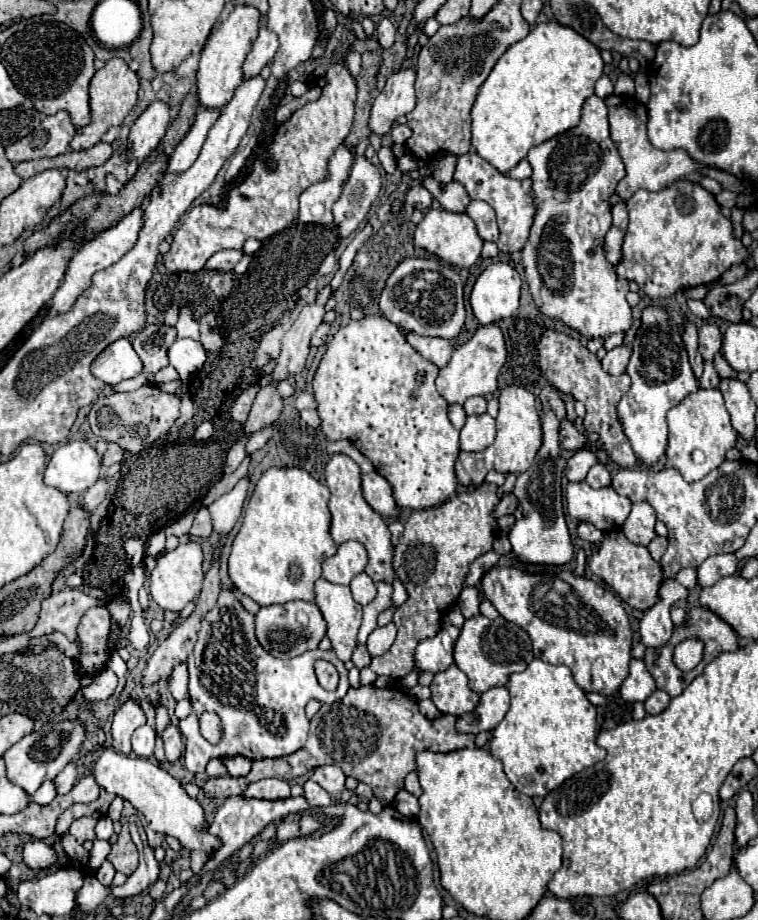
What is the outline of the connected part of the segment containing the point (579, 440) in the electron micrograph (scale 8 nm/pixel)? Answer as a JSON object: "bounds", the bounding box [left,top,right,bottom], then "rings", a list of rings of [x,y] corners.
{"bounds":[558,420,586,450],"rings":[[[562,420],[560,428],[558,428],[558,434],[560,434],[560,444],[562,444],[562,450],[580,450],[584,444],[586,444],[586,436],[582,436],[570,420]]]}

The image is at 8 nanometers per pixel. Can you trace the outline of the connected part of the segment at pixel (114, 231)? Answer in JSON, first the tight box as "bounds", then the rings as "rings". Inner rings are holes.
{"bounds":[48,208,142,316],"rings":[[[136,208],[136,210],[132,210],[128,216],[124,216],[116,226],[112,226],[112,228],[100,232],[98,236],[94,236],[92,240],[84,242],[84,244],[74,252],[74,256],[72,256],[72,260],[70,260],[70,266],[68,266],[68,272],[66,272],[66,278],[64,278],[62,286],[58,288],[58,292],[54,294],[54,298],[50,300],[50,312],[48,312],[48,316],[56,316],[56,314],[60,314],[60,312],[70,310],[70,306],[72,306],[74,300],[82,294],[82,290],[86,290],[86,288],[90,286],[92,274],[98,272],[98,270],[104,270],[104,268],[108,268],[108,266],[112,266],[114,262],[118,262],[118,260],[132,248],[132,244],[134,244],[136,238],[138,238],[140,228],[142,228],[142,210]]]}

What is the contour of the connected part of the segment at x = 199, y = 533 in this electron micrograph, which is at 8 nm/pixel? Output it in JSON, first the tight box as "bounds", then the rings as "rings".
{"bounds":[180,506,212,542],"rings":[[[204,506],[204,508],[200,508],[200,512],[198,512],[198,516],[196,516],[190,534],[182,536],[180,542],[188,542],[192,536],[194,536],[194,538],[206,538],[206,536],[210,536],[210,534],[212,534],[212,520],[210,520],[208,508]]]}

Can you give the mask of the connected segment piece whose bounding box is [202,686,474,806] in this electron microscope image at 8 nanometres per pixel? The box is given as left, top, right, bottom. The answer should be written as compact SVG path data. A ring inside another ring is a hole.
M350 688L342 700L320 706L320 710L310 720L310 736L304 748L292 756L256 760L250 774L240 778L210 778L202 790L206 798L228 798L232 794L242 794L250 782L258 782L262 778L278 778L290 782L318 766L334 764L342 768L346 776L354 776L358 782L368 784L374 790L374 796L384 806L390 806L394 796L404 788L406 774L416 772L418 752L432 750L444 754L462 748L474 748L474 734L458 734L454 724L456 716L450 714L428 720L420 714L416 700L400 688Z

